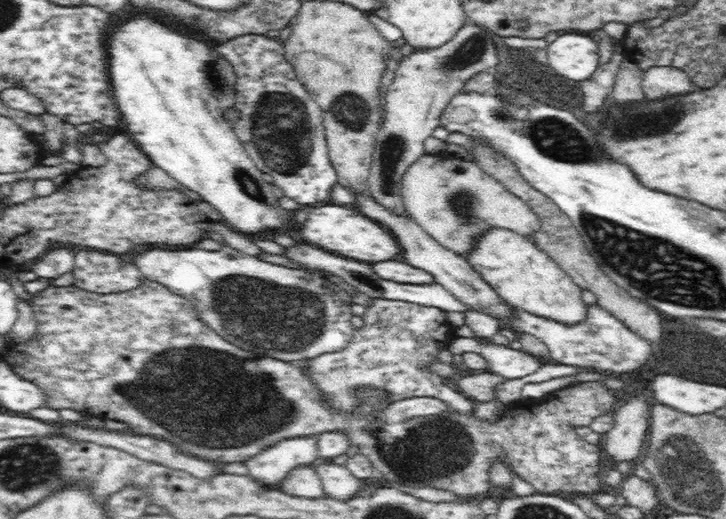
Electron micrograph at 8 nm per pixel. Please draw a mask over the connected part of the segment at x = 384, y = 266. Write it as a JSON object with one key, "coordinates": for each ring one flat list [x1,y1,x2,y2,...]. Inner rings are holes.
{"coordinates":[[384,260,375,262,372,267,382,278,400,284,432,284,435,282,428,271,416,268,404,260]]}

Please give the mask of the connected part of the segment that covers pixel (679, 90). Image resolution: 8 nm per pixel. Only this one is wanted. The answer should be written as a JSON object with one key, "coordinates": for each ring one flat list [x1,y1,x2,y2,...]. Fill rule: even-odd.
{"coordinates":[[656,65,644,70,643,88,645,98,658,101,663,97,674,97,675,95,698,91,698,86,691,80,689,75,679,65]]}

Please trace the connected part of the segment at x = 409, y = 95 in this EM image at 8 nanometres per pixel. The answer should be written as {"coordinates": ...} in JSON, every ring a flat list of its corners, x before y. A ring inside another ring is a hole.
{"coordinates":[[467,23,464,28,438,48,416,49,413,53,402,58,395,71,395,78,386,89,386,103,382,107,385,115,380,124,379,132,376,132,375,152,372,156,370,174,367,178,367,192,376,199,381,206,407,216,406,207,400,197,400,180,404,172,416,163,426,152,424,140,431,136,432,130,439,125,442,110,448,106,452,98,461,93,464,83,475,74,486,71,498,64,498,53,496,53,497,37,481,25]]}

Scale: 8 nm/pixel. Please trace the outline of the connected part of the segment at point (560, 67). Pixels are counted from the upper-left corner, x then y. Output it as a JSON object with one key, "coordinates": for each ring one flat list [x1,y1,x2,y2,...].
{"coordinates":[[565,33,547,47,548,64,567,80,589,79,599,67,598,43,590,36]]}

